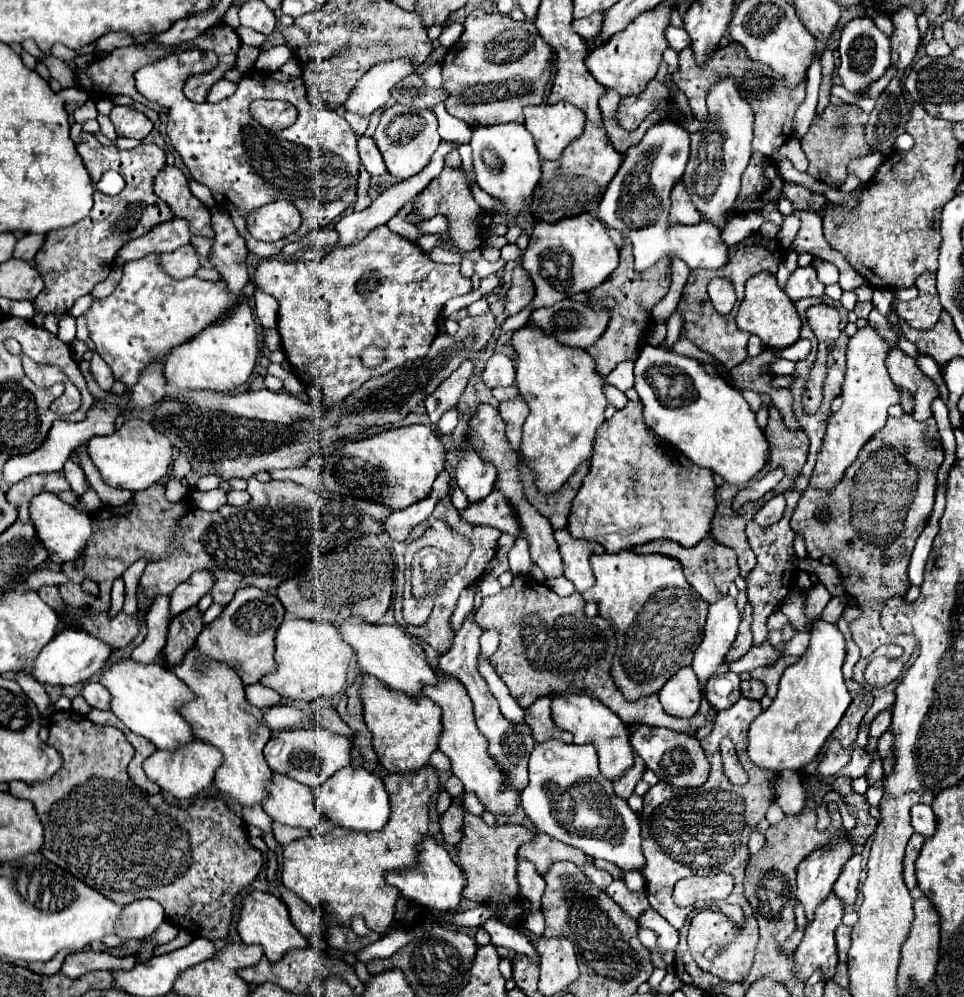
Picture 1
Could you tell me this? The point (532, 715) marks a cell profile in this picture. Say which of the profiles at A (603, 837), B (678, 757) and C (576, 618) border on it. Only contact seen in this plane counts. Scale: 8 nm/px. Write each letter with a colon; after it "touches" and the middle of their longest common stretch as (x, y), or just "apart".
A: touches (554, 737)
B: apart
C: touches (537, 699)

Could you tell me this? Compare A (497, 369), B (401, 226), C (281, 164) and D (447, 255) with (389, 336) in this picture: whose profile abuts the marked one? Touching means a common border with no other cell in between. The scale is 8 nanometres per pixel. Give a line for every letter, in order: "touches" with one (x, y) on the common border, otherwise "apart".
A: apart
B: touches (400, 234)
C: touches (270, 258)
D: touches (440, 262)

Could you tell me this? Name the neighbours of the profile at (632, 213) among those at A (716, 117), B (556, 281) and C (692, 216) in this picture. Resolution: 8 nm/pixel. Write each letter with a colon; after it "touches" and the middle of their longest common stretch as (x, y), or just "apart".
A: touches (688, 156)
B: touches (601, 221)
C: touches (670, 208)

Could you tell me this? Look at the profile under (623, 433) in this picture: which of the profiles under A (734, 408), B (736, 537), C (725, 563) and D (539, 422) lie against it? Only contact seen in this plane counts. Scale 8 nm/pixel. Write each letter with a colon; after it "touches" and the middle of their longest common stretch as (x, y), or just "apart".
A: touches (669, 443)
B: touches (715, 510)
C: touches (671, 540)
D: touches (595, 440)

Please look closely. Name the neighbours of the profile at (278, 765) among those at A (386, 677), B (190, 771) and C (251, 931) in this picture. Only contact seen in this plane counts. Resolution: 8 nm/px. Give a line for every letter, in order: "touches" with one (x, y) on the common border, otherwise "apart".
A: apart
B: apart
C: apart

